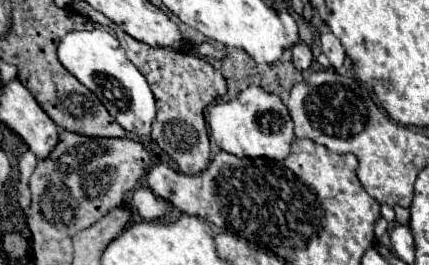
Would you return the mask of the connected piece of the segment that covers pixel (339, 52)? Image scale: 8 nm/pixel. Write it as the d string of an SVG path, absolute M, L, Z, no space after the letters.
M327 26L321 28L321 44L323 44L323 52L327 54L333 68L341 68L343 60L345 60L345 50L343 50L341 42L331 34L331 30Z

